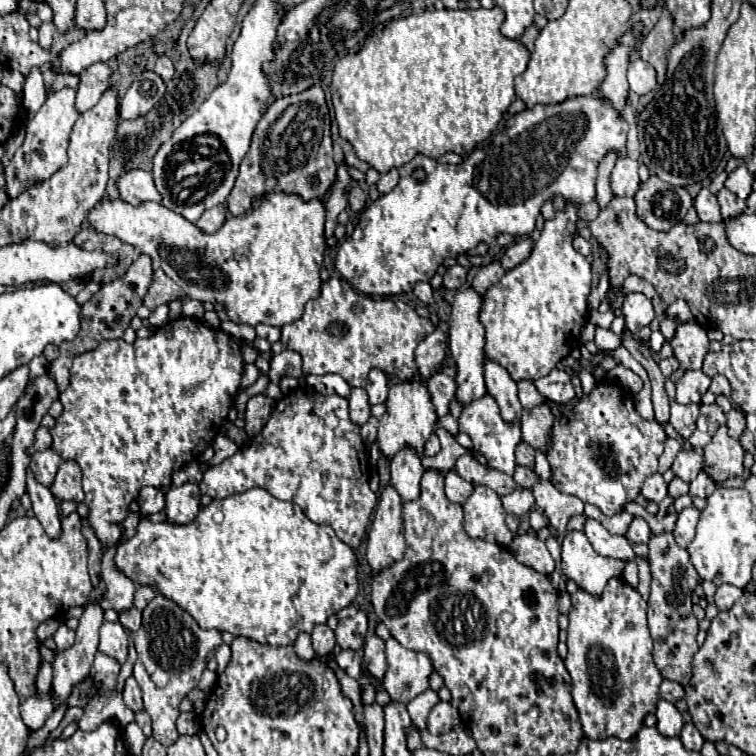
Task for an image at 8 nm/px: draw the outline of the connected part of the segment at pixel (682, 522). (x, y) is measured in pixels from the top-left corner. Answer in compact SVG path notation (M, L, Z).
M687 507L677 515L677 525L673 529L673 535L679 547L687 547L693 541L697 521L699 521L699 509L695 507Z

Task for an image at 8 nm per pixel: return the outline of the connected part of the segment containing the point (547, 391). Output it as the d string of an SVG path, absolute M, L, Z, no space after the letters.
M553 369L547 377L537 379L535 387L545 399L555 401L555 403L569 403L577 397L575 387L571 383L571 377L563 369Z

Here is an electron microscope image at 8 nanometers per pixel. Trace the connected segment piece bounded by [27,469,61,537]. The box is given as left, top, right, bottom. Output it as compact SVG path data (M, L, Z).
M27 469L27 495L31 497L35 517L41 521L47 535L57 537L61 531L61 515L59 515L55 497L51 495L49 487L45 487L35 479L31 469Z

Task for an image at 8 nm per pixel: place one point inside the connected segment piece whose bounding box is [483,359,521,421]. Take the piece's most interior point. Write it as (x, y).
(499, 384)

